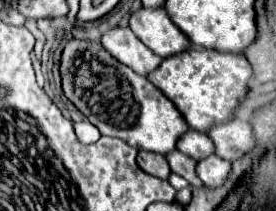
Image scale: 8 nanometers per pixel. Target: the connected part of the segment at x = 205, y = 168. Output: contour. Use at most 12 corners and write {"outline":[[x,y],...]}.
{"outline":[[217,155],[197,161],[197,177],[209,187],[227,181],[229,161]]}

